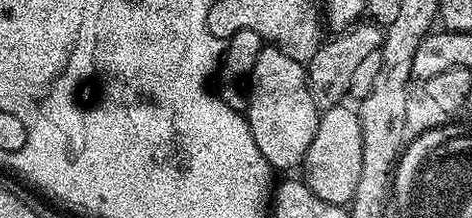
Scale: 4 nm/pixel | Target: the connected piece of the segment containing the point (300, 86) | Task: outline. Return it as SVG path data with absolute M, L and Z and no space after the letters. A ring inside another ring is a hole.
M262 45L259 60L255 60L255 68L249 75L247 102L248 98L247 117L251 136L255 136L255 145L259 148L259 152L263 152L263 160L267 160L267 164L271 164L277 172L293 170L296 166L298 169L305 161L307 148L311 148L311 140L315 140L315 132L321 119L315 100L309 91L306 67L302 63L291 60L291 56L287 56L287 52L283 52L278 46Z

